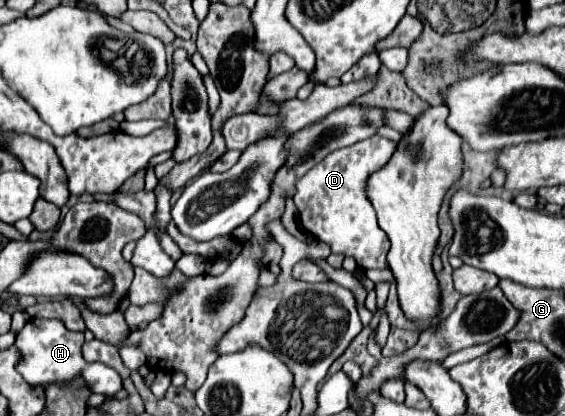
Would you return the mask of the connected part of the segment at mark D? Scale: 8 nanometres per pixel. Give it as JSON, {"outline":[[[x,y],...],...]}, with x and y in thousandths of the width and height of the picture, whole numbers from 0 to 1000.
{"outline":[[[660,325],[621,353],[582,368],[568,392],[547,406],[526,440],[519,483],[529,507],[533,546],[586,594],[589,608],[628,618],[639,647],[685,647],[685,565],[671,550],[660,493],[646,474],[646,430],[699,363],[699,344]]]}

